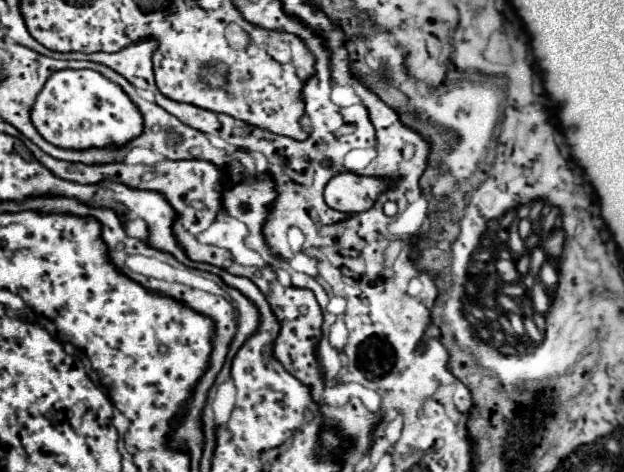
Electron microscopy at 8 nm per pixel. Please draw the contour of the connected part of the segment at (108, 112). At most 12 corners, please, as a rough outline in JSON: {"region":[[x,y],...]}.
{"region":[[92,69],[56,71],[32,123],[64,149],[142,133],[138,107]]}

